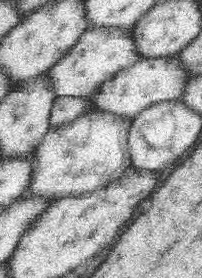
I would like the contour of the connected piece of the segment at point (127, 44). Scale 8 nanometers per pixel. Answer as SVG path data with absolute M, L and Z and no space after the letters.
M88 29L80 34L70 51L44 74L47 86L55 97L87 97L103 81L112 79L118 71L129 68L138 57L130 29Z

